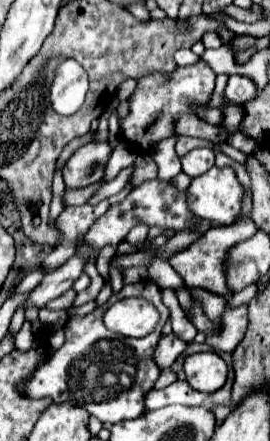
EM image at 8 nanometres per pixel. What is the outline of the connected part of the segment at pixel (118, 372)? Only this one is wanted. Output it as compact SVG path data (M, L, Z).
M151 281L123 285L123 289L117 295L113 295L107 303L113 305L125 297L143 297L145 301L157 307L161 319L153 333L145 335L143 339L131 339L109 331L103 325L105 307L99 307L97 311L89 313L83 319L69 319L65 327L63 347L57 349L49 357L49 361L43 363L29 379L23 379L23 383L19 383L21 395L27 395L29 399L51 397L55 403L63 403L63 401L77 403L79 407L85 407L87 413L95 415L103 423L119 423L143 415L145 413L143 395L151 391L157 377L161 375L161 369L153 359L153 353L157 341L161 339L161 329L169 317L169 309L161 299L161 289L155 287L155 283Z

